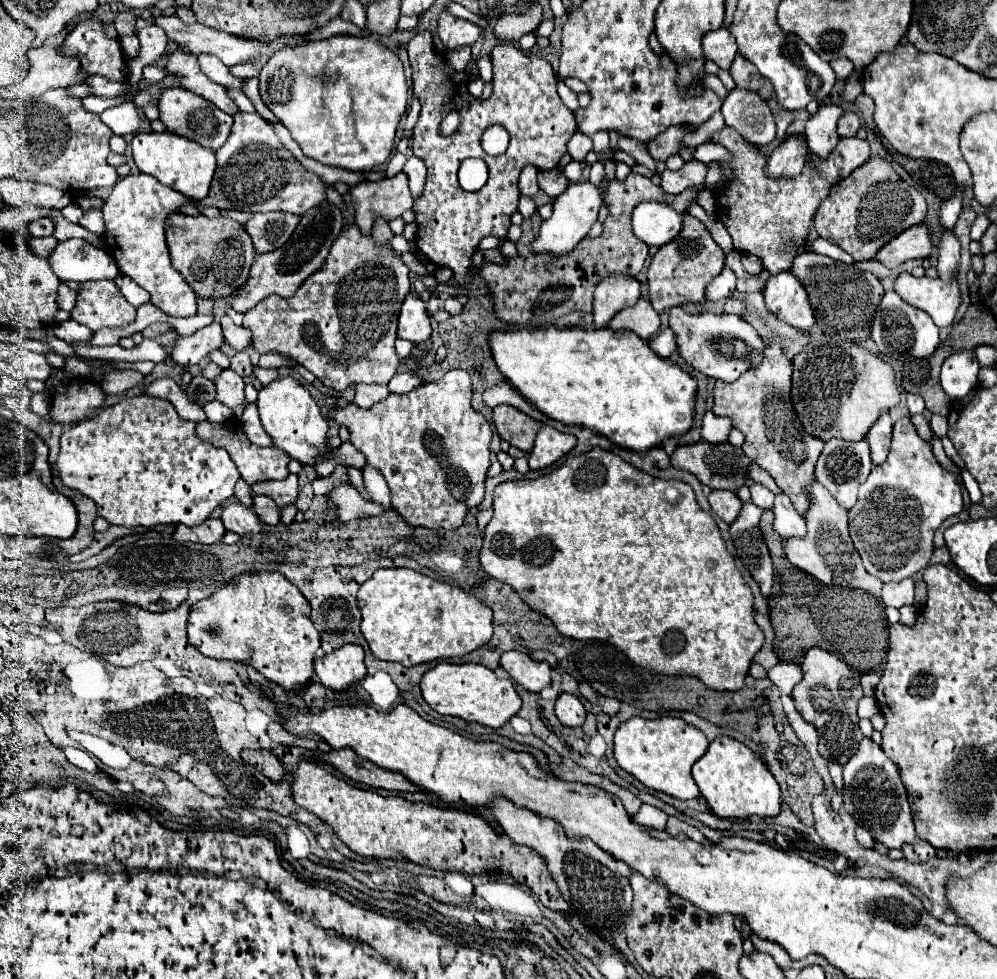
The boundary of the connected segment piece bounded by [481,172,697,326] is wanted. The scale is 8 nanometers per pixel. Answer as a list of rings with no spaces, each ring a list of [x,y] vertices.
[[[631,172],[623,182],[613,180],[607,192],[609,218],[605,220],[605,232],[599,238],[583,238],[577,248],[565,256],[555,254],[535,254],[529,258],[509,258],[507,264],[497,266],[485,262],[481,266],[481,276],[491,288],[491,298],[495,302],[495,314],[503,322],[515,324],[545,324],[553,318],[569,314],[573,310],[591,312],[593,310],[593,290],[609,274],[629,274],[635,276],[641,272],[649,246],[639,242],[631,228],[631,212],[643,200],[667,200],[677,212],[685,212],[685,206],[695,202],[697,192],[683,192],[679,196],[665,194],[663,188],[655,186],[649,178]]]

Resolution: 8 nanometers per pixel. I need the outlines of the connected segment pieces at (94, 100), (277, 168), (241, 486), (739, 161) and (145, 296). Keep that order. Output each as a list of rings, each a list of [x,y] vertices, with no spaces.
[[[123,94],[123,96],[119,96],[119,98],[101,98],[101,96],[87,96],[87,98],[83,98],[83,106],[87,108],[87,110],[91,110],[91,112],[97,112],[97,114],[101,114],[103,110],[107,110],[107,108],[111,108],[111,106],[117,106],[117,104],[123,104],[123,102],[129,102],[129,100],[133,100],[133,96],[127,96],[127,94]]]
[[[237,112],[233,120],[227,142],[217,150],[217,170],[211,182],[211,192],[201,202],[203,206],[243,212],[281,210],[289,214],[305,214],[327,198],[325,182],[299,164],[299,160],[279,142],[273,126],[257,112]]]
[[[237,480],[235,484],[235,496],[241,504],[245,506],[253,506],[253,492],[251,492],[251,486],[245,484],[245,480]]]
[[[725,126],[721,132],[713,134],[709,142],[725,146],[733,154],[731,162],[719,162],[723,178],[717,184],[717,220],[723,222],[731,234],[735,250],[755,254],[771,276],[789,270],[793,260],[807,250],[811,220],[821,200],[829,196],[829,190],[869,160],[867,140],[839,138],[837,146],[827,158],[817,158],[813,154],[813,168],[803,166],[801,174],[793,178],[771,178],[765,174],[765,154],[757,146],[749,144],[735,128]]]
[[[117,276],[115,284],[119,286],[125,300],[129,300],[129,304],[133,304],[133,308],[139,308],[141,304],[149,302],[149,292],[145,292],[141,286],[133,284],[133,280],[127,280],[127,276]]]

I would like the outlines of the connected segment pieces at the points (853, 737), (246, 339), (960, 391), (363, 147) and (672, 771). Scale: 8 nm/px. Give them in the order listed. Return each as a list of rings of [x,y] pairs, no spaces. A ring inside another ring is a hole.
[[[811,648],[805,654],[801,668],[803,668],[803,680],[793,688],[791,694],[795,706],[805,720],[815,724],[819,732],[821,756],[827,756],[829,762],[845,764],[849,756],[857,752],[857,744],[863,738],[859,730],[859,716],[857,716],[857,702],[863,698],[863,690],[859,684],[861,674],[849,668],[835,654],[829,654],[821,648]]]
[[[229,316],[221,318],[221,326],[223,326],[223,338],[231,348],[245,350],[251,344],[251,332],[243,326],[235,326],[235,322]]]
[[[963,350],[951,354],[943,362],[941,370],[941,386],[949,398],[963,398],[977,386],[979,362],[973,350]]]
[[[349,34],[277,52],[259,74],[259,92],[265,106],[291,132],[305,156],[353,172],[369,172],[389,160],[397,124],[407,108],[407,80],[399,56],[373,38]]]
[[[629,718],[615,732],[615,760],[623,770],[633,774],[647,788],[669,794],[679,800],[699,798],[699,788],[691,778],[691,766],[707,752],[705,734],[681,718]]]

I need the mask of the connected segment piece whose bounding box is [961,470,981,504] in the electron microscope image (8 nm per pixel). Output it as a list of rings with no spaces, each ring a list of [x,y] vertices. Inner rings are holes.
[[[963,470],[961,476],[963,476],[963,482],[965,482],[965,488],[967,488],[967,494],[969,494],[971,504],[979,504],[979,502],[981,502],[981,490],[979,490],[979,484],[973,480],[973,476],[971,476],[967,470]]]

